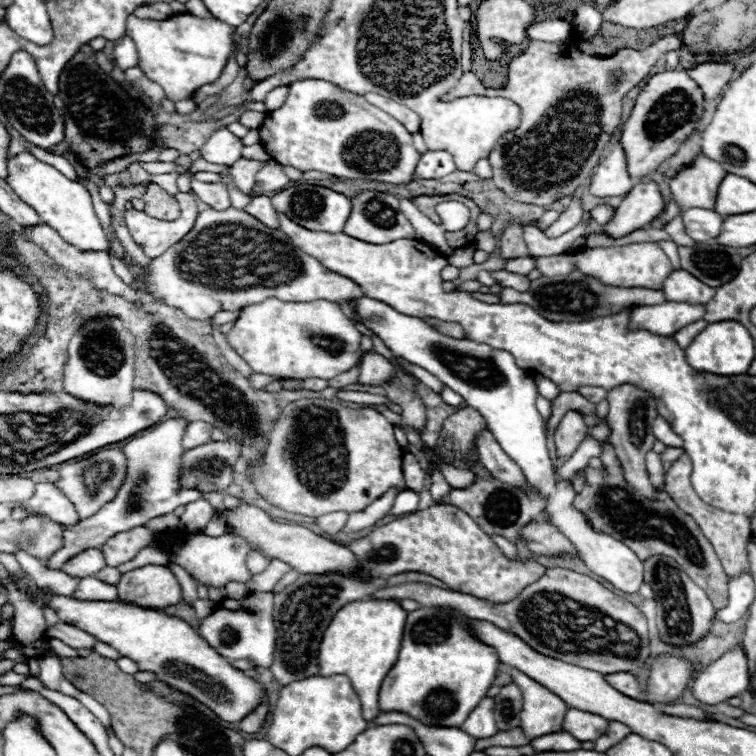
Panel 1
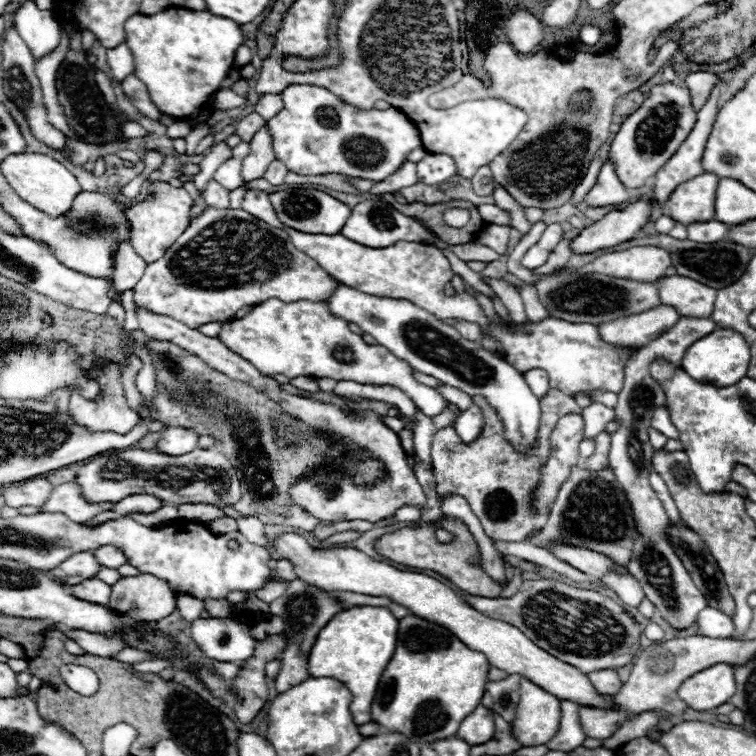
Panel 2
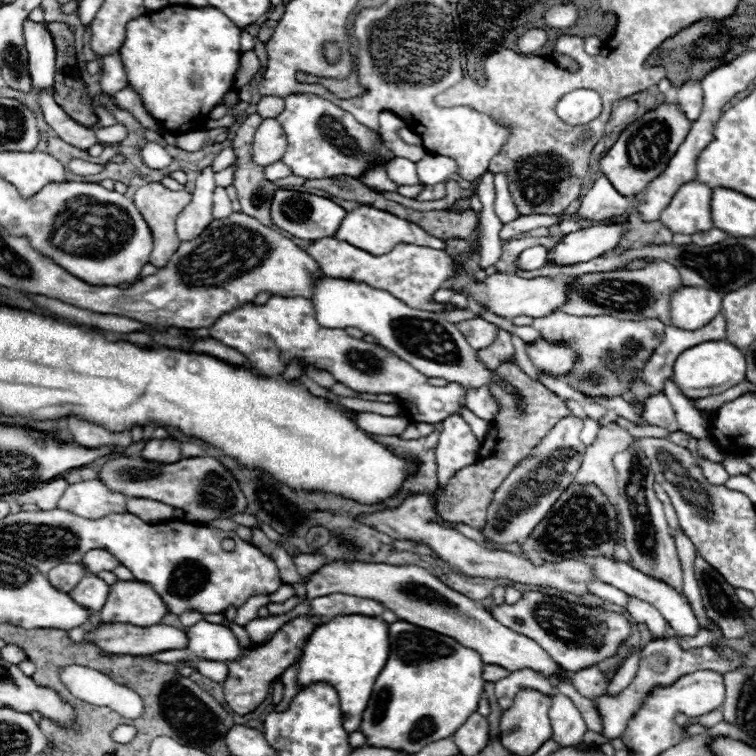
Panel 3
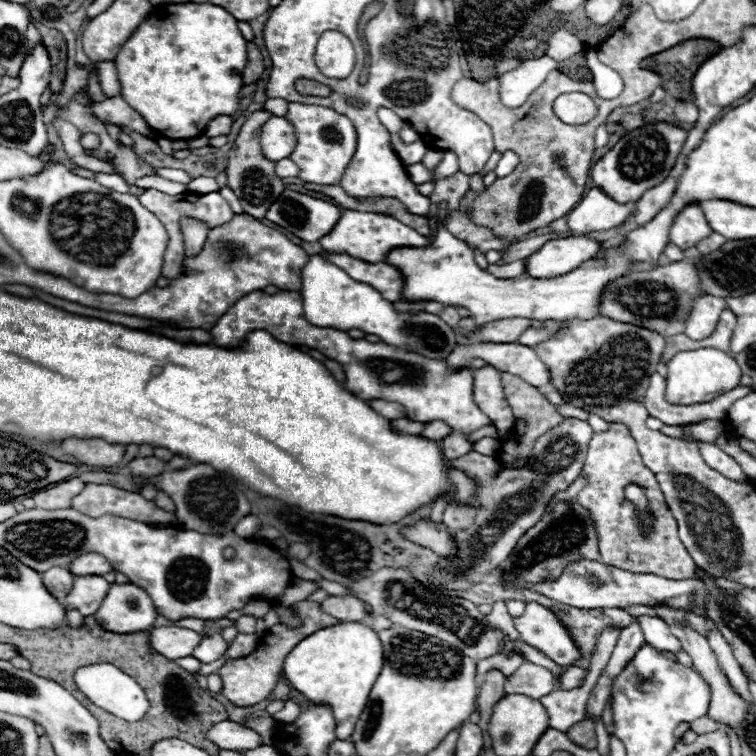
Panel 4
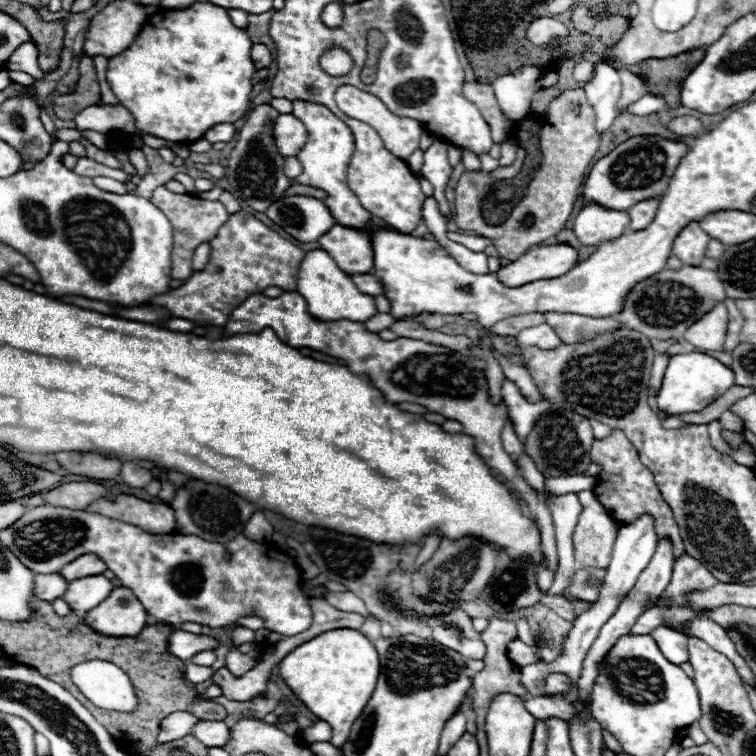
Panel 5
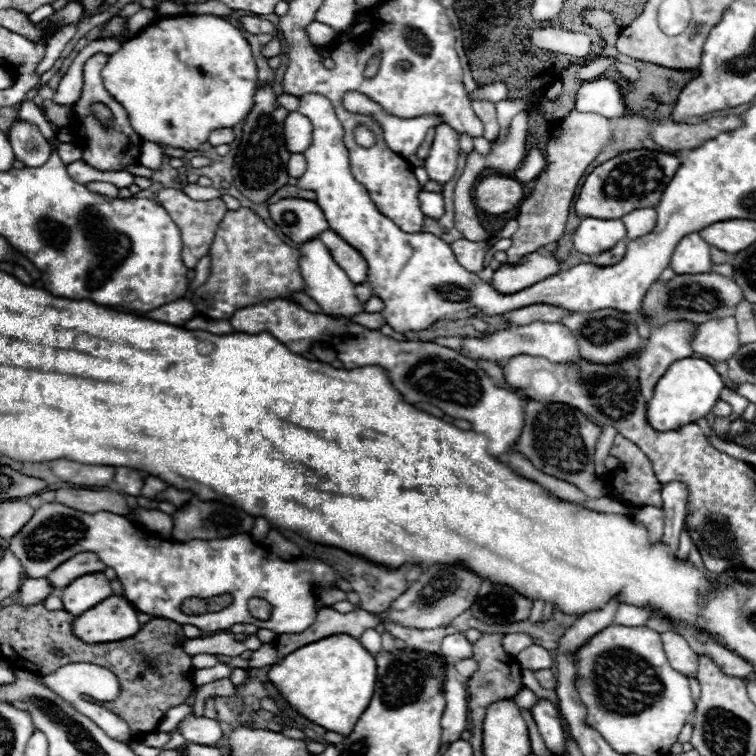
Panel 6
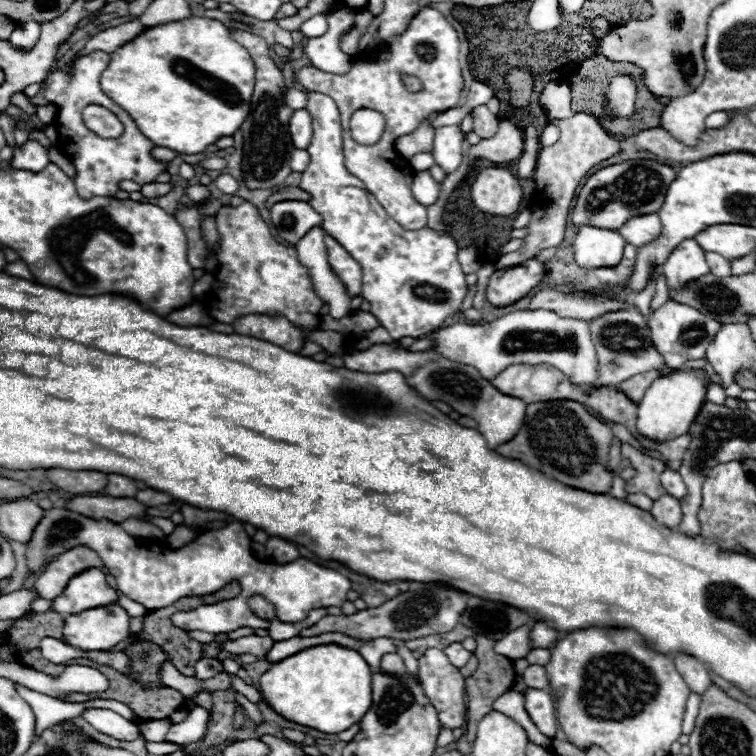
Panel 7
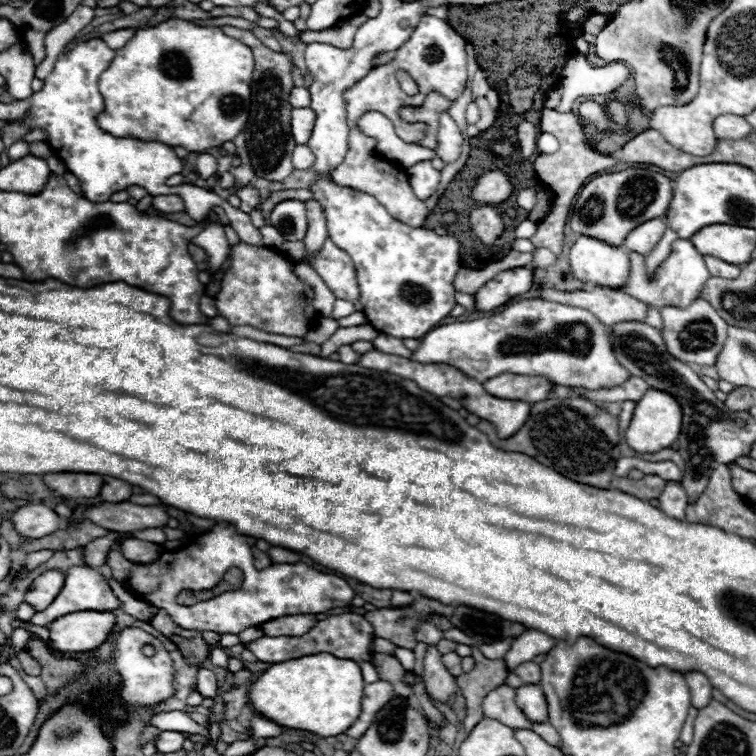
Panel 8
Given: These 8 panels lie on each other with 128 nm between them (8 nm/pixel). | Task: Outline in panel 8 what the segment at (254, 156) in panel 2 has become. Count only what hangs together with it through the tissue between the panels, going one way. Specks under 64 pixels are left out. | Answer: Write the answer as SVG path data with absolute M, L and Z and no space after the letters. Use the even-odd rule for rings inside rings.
M294 108L292 110L292 136L296 144L306 144L310 132L314 128L316 114L310 108Z

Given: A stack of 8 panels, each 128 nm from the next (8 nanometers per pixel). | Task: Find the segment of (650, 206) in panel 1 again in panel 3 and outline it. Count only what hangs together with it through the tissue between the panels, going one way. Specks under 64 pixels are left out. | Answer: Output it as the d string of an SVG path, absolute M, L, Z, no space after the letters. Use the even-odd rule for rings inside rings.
M624 222L600 224L600 226L590 226L578 232L570 232L548 252L548 260L554 258L556 264L560 266L588 262L616 248L624 234L626 234Z

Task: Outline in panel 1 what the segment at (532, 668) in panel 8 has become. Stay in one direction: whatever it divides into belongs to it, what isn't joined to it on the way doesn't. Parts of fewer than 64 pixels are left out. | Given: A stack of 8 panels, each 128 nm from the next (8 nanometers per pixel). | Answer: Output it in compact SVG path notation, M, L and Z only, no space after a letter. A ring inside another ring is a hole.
M616 672L616 674L608 674L606 676L608 684L612 684L612 688L616 688L618 692L624 692L626 696L632 696L632 698L640 698L642 696L642 688L640 688L640 682L634 674L630 672Z

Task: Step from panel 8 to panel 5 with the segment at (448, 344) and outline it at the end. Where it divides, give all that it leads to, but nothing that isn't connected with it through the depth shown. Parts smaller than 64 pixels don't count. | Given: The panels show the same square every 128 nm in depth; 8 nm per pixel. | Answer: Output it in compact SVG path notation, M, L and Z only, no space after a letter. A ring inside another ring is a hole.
M544 322L532 328L526 328L524 332L520 332L516 336L516 344L518 346L538 346L538 348L556 348L558 344L562 344L562 340L552 332L552 328Z

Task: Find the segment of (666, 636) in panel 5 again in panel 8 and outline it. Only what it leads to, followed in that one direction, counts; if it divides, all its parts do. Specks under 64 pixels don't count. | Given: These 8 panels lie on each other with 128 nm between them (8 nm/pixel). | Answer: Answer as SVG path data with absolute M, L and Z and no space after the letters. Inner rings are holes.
M686 672L684 678L686 678L686 684L690 688L692 706L696 706L696 708L706 706L712 698L712 684L708 682L708 678L702 672Z

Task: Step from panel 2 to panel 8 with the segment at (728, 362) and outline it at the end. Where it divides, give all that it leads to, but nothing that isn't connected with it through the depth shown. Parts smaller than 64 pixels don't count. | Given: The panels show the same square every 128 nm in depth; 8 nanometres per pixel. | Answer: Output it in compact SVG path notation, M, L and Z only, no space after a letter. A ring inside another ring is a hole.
M648 388L648 392L636 404L632 422L626 430L626 442L636 452L658 452L658 450L668 448L672 442L678 440L680 428L682 428L682 406L678 404L678 400L664 390Z

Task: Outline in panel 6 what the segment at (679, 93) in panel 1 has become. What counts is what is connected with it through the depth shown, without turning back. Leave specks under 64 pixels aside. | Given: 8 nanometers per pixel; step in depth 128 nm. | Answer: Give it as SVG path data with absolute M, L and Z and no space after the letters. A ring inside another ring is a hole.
M630 150L622 152L608 162L596 166L590 176L584 180L584 186L578 194L578 200L574 204L576 214L582 216L592 216L592 218L622 218L624 214L636 210L636 208L646 208L646 206L658 206L660 196L672 176L676 174L680 166L680 158L668 152L658 152L658 150Z

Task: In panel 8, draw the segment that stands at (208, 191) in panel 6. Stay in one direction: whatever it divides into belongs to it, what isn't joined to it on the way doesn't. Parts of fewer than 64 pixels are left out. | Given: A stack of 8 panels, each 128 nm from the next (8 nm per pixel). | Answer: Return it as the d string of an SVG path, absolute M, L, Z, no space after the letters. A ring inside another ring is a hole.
M154 196L154 202L152 202L158 210L162 212L178 212L178 210L184 210L184 202L180 196Z

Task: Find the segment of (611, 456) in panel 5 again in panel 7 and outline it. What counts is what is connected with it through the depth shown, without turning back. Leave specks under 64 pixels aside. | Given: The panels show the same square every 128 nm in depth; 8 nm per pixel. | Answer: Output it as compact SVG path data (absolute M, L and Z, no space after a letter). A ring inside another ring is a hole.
M628 450L628 460L632 468L636 470L636 476L626 480L626 492L628 494L646 494L652 500L658 500L664 496L664 488L660 484L660 476L664 472L664 464L648 454L642 454L640 450Z

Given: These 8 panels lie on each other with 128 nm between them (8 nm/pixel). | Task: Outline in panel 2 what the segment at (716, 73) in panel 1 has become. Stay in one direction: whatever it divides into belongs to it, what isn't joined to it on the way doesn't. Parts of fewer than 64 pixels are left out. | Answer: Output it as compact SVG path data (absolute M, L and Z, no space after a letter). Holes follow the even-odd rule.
M692 72L686 76L686 86L690 88L692 94L692 106L698 112L710 98L712 88L716 86L716 82L720 80L720 74L712 74L712 72Z

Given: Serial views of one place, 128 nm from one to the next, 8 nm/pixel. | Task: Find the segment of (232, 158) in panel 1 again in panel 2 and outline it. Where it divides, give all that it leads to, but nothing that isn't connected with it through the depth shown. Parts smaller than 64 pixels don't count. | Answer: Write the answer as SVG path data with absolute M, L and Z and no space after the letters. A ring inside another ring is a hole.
M218 142L218 144L214 144L214 146L210 148L210 151L204 155L204 158L200 163L201 172L198 176L194 176L194 186L202 192L204 186L206 186L206 182L213 177L218 166L231 157L232 149L226 142Z

